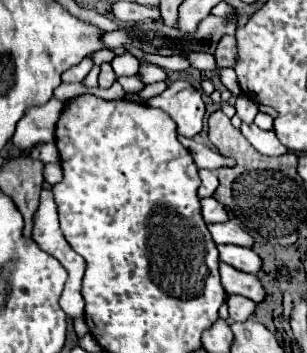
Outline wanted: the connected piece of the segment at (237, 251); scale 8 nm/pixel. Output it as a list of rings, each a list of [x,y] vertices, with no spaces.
[[[224,244],[224,246],[218,246],[218,250],[220,250],[220,260],[234,266],[240,272],[258,274],[258,270],[262,268],[262,260],[252,248],[238,248],[238,246]]]

